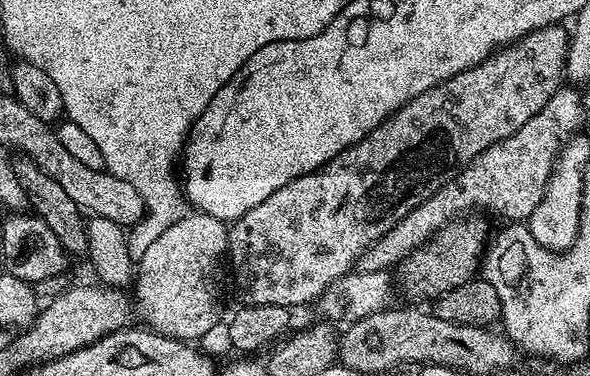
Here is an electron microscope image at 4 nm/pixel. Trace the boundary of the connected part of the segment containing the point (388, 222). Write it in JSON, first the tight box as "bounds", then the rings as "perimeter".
{"bounds":[228,25,570,309],"perimeter":[[[555,25],[536,29],[524,36],[523,39],[518,39],[515,43],[510,43],[489,55],[484,61],[480,61],[480,65],[476,65],[472,69],[464,69],[464,73],[456,73],[456,77],[448,77],[448,81],[428,89],[428,93],[420,93],[420,97],[408,101],[408,105],[404,105],[395,115],[389,115],[379,127],[372,129],[372,133],[368,133],[360,141],[356,141],[348,149],[344,149],[336,157],[332,157],[332,161],[328,161],[312,173],[296,177],[288,185],[276,189],[276,193],[272,193],[272,197],[268,197],[268,201],[260,201],[260,205],[248,209],[248,213],[244,213],[244,217],[233,220],[228,227],[228,261],[230,259],[230,267],[234,270],[234,283],[242,290],[242,295],[246,298],[243,300],[247,304],[280,305],[281,307],[297,309],[297,307],[304,306],[305,303],[313,304],[334,281],[351,274],[362,255],[376,241],[383,239],[402,218],[407,217],[408,213],[412,213],[417,207],[420,207],[424,201],[428,201],[428,197],[432,197],[432,193],[436,193],[436,189],[444,186],[449,179],[453,179],[455,174],[461,171],[467,163],[472,162],[480,153],[484,153],[484,149],[512,137],[512,133],[516,133],[516,129],[520,129],[520,125],[524,125],[530,118],[536,117],[536,113],[540,113],[540,109],[544,109],[544,105],[548,105],[550,98],[558,92],[558,88],[564,83],[566,54],[570,48],[570,35],[567,28],[566,31],[564,28],[565,26]]]}

